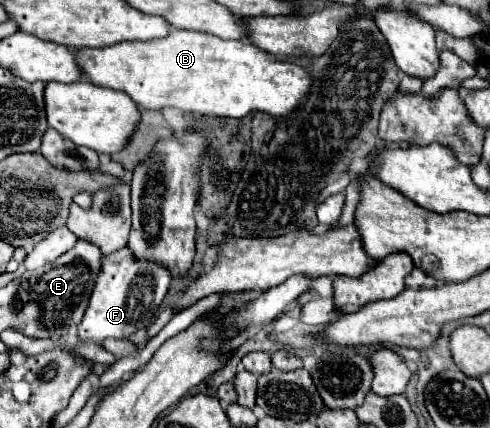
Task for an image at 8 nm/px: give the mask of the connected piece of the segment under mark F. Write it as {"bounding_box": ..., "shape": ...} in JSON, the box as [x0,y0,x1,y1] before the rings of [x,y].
{"bounding_box":[78,247,172,343],"shape":[[[130,247],[122,251],[114,251],[104,255],[100,275],[96,279],[94,291],[88,301],[88,309],[84,313],[82,323],[78,325],[78,337],[82,341],[102,343],[108,337],[128,339],[138,329],[146,329],[152,325],[154,313],[158,311],[168,287],[172,273],[158,263],[150,263],[146,259],[134,259]]]}

